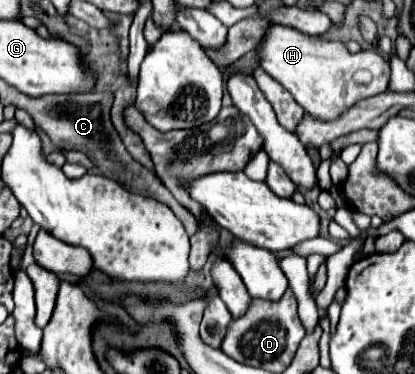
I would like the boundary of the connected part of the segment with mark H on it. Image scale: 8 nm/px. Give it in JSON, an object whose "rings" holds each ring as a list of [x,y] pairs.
{"rings":[[[286,26],[268,28],[260,58],[262,68],[318,120],[336,120],[358,100],[376,96],[388,86],[390,64],[378,52],[360,50],[358,54],[350,54],[342,42],[328,42]]]}

